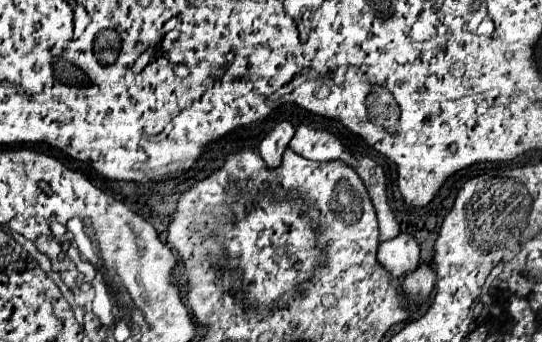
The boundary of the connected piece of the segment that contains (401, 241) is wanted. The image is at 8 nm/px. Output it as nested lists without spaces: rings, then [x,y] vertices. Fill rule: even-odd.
[[[399,231],[397,237],[379,243],[377,261],[391,273],[393,279],[405,277],[419,263],[419,243],[405,231]]]

